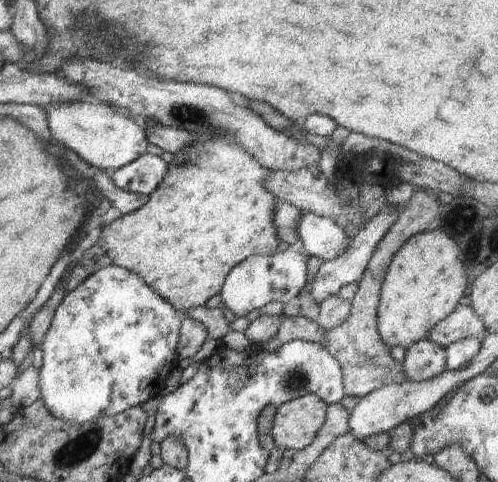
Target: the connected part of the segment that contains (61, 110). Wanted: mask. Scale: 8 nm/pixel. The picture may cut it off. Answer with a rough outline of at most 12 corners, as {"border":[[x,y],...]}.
{"border":[[104,104],[42,107],[53,141],[95,168],[146,153],[140,121]]}

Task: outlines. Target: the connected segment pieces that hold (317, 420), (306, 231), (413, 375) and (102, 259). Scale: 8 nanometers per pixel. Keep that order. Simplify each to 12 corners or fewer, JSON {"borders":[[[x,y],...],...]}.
{"borders":[[[311,393],[280,405],[275,450],[306,449],[324,425],[324,400]],[[302,212],[297,235],[306,254],[322,262],[345,254],[344,226]],[[424,339],[406,349],[406,381],[443,374],[445,348]],[[224,133],[60,280],[140,276],[186,312],[280,240],[272,171]]]}

